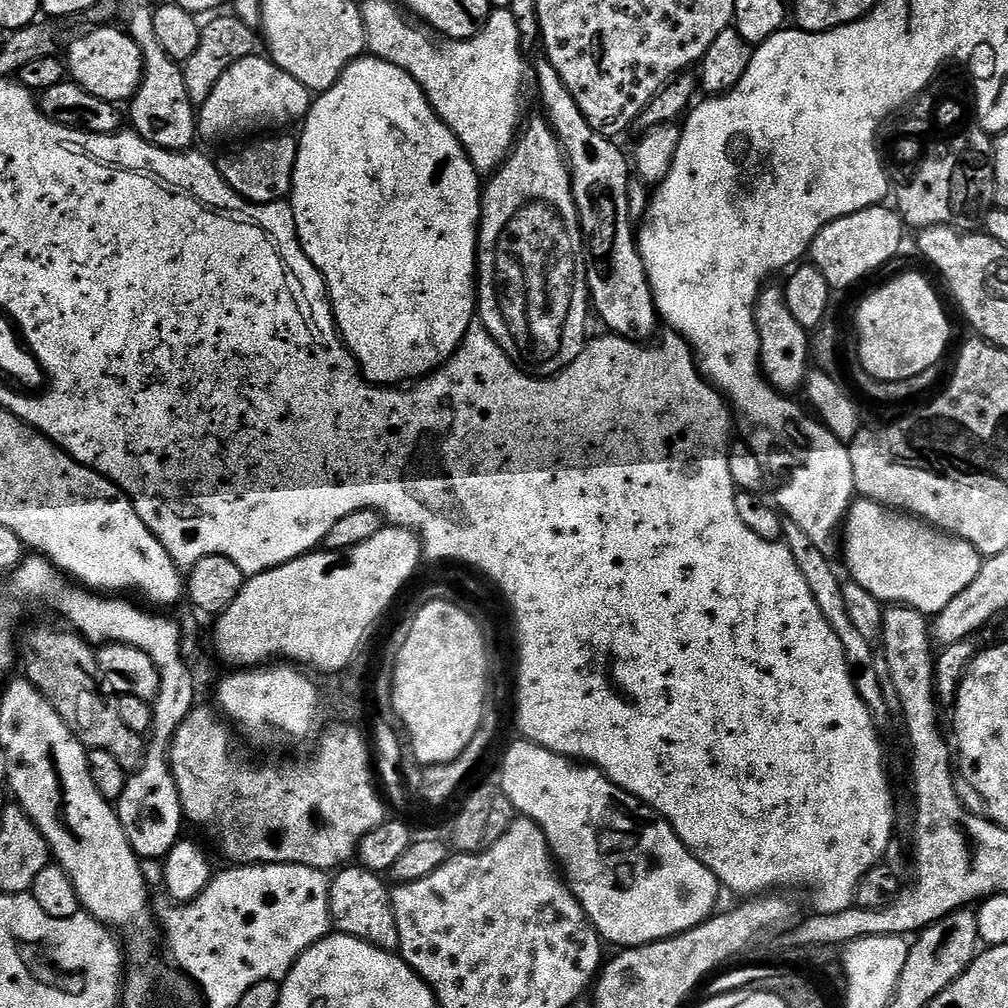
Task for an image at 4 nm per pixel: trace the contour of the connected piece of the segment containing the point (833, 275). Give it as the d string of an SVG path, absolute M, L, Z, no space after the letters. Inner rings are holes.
M891 207L867 208L826 225L812 243L810 260L818 270L822 270L832 289L848 288L858 283L863 276L870 275L875 268L882 267L887 260L894 259L904 240L904 232L904 221Z

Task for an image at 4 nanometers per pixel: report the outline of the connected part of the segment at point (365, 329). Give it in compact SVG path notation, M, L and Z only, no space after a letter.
M371 54L362 55L353 64L348 64L338 82L334 82L330 90L319 93L313 99L312 109L304 117L300 130L290 203L302 250L324 276L340 339L352 351L356 365L360 367L360 375L368 383L377 386L404 386L409 382L419 382L447 364L448 359L459 350L478 312L478 229L482 177L470 162L462 142L458 142L454 130L450 130L450 126L446 126L446 122L442 122L442 118L438 118L430 106L422 86L418 86L418 82L414 82L406 70Z

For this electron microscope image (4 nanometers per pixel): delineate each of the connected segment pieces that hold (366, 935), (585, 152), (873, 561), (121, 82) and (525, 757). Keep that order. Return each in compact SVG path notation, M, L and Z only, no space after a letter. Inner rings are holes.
M341 867L330 880L332 923L337 933L353 936L387 952L399 953L398 922L392 909L392 894L389 885L380 880L383 879L369 868Z
M543 54L537 56L536 88L540 91L540 104L545 112L543 115L564 150L568 172L572 175L572 193L578 210L580 228L584 232L584 251L588 258L588 294L591 307L595 315L596 312L600 315L601 322L608 327L605 329L611 335L637 342L651 341L657 335L656 327L661 327L662 321L660 313L656 311L646 266L640 257L640 246L634 224L632 228L632 216L628 213L629 157L616 145L619 143L613 137L598 134L598 130L594 130L594 126L586 122L586 114L582 114L578 102L574 102L574 94L570 94L570 90L566 90L566 82L558 78L558 70L554 70L547 56Z
M863 498L853 499L848 507L848 515L845 516L842 525L842 556L848 563L848 572L851 579L858 586L870 590L874 598L889 605L905 604L907 608L913 608L924 613L925 616L935 617L950 603L954 594L962 594L974 578L978 578L978 570L982 563L982 557L970 542L962 538L952 536L948 532L941 532L939 528L916 519L907 512L897 512L895 508L887 508L873 500Z
M96 26L93 32L80 36L68 48L66 55L66 72L71 83L82 90L94 94L94 98L102 98L106 102L120 106L131 101L136 95L138 86L144 77L144 59L134 42L123 27Z
M523 738L517 739L517 744L512 744L508 748L508 753L504 756L504 761L500 764L500 777L498 783L506 798L515 806L517 813L525 820L532 820L540 829L544 831L544 837L548 843L548 849L552 851L555 863L562 873L567 885L576 896L576 901L584 908L584 913L590 918L590 922L595 926L605 941L612 944L620 944L621 949L637 948L643 944L653 944L659 940L665 940L671 936L682 934L702 922L706 922L717 911L716 903L720 900L722 885L717 880L712 869L704 865L690 849L683 844L674 834L674 830L667 824L654 809L648 804L643 804L637 796L631 796L626 790L622 790L613 780L608 779L599 768L595 766L585 766L580 762L573 762L569 757L559 756L557 752L546 750L542 746L532 743Z

